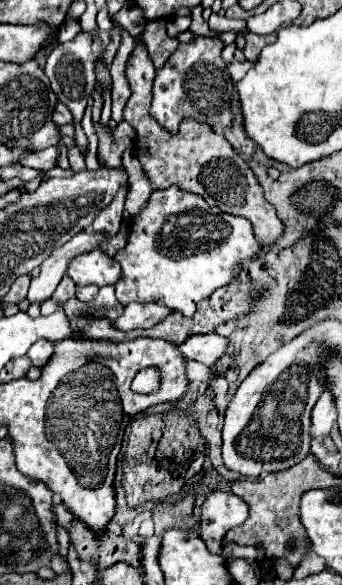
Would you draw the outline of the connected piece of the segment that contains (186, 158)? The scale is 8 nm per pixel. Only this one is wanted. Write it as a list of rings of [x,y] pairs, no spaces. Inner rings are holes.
[[[138,40],[136,48],[132,50],[126,62],[126,78],[132,94],[124,106],[124,122],[128,122],[136,130],[136,156],[142,162],[152,186],[156,190],[164,190],[176,184],[184,192],[200,194],[208,204],[218,206],[226,214],[248,218],[254,226],[258,242],[272,246],[284,234],[284,224],[278,218],[274,206],[262,196],[262,188],[254,172],[228,144],[228,140],[222,134],[214,132],[210,126],[198,124],[196,120],[184,120],[184,124],[180,124],[178,134],[172,136],[164,132],[164,128],[160,128],[156,120],[148,116],[148,100],[154,70],[156,68],[148,58],[146,44]]]

